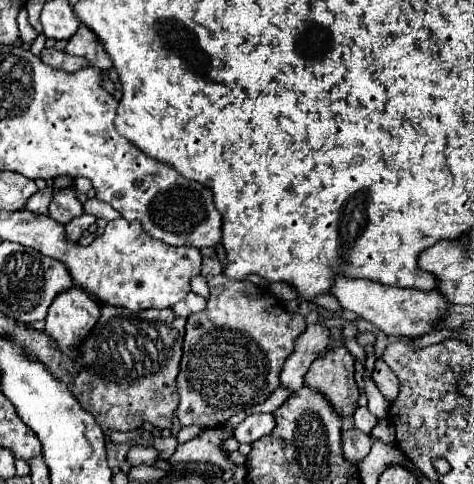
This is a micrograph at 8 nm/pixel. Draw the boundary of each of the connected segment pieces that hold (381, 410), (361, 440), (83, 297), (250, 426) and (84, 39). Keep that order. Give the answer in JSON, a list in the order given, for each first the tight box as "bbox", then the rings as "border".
[{"bbox":[364,372,389,420],"border":[[[364,372],[364,380],[366,383],[364,394],[368,398],[368,405],[367,405],[368,409],[379,420],[386,418],[387,410],[389,410],[389,404],[378,390],[371,375]]]},{"bbox":[343,430,371,464],"border":[[[349,430],[343,432],[343,456],[345,460],[353,462],[353,464],[361,464],[363,458],[369,454],[371,450],[371,438],[369,434],[363,434],[361,430]]]},{"bbox":[45,286,99,356],"border":[[[74,286],[60,293],[49,306],[45,330],[51,334],[51,338],[57,340],[59,348],[65,354],[75,356],[77,344],[91,332],[97,320],[99,320],[99,304]]]},{"bbox":[235,414,275,442],"border":[[[249,414],[235,428],[235,438],[239,442],[253,442],[253,440],[259,440],[261,436],[269,434],[273,428],[275,428],[273,414]]]},{"bbox":[65,24,113,70],"border":[[[81,24],[79,30],[69,38],[65,52],[75,54],[75,56],[85,56],[89,64],[99,70],[109,70],[113,66],[103,44],[99,44],[99,38],[85,24]]]}]

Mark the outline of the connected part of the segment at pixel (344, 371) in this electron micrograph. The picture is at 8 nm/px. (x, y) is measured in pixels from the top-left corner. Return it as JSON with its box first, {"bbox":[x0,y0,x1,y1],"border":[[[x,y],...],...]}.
{"bbox":[305,346,359,418],"border":[[[337,346],[321,354],[305,374],[305,384],[319,390],[341,418],[351,416],[357,408],[359,388],[353,378],[353,364],[353,354],[345,346]]]}

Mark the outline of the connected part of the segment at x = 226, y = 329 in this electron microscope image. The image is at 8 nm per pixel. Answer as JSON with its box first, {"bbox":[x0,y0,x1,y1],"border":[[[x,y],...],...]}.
{"bbox":[177,256,307,428],"border":[[[205,256],[201,274],[209,284],[207,308],[203,312],[191,314],[185,326],[183,340],[183,358],[181,372],[177,376],[179,384],[179,408],[177,418],[183,426],[199,426],[199,428],[221,428],[233,414],[251,408],[253,404],[261,404],[271,396],[273,390],[279,388],[279,374],[285,360],[295,350],[297,338],[307,328],[307,322],[301,314],[287,314],[275,296],[271,296],[265,288],[255,286],[249,280],[243,282],[227,282],[221,274],[219,256]]]}

